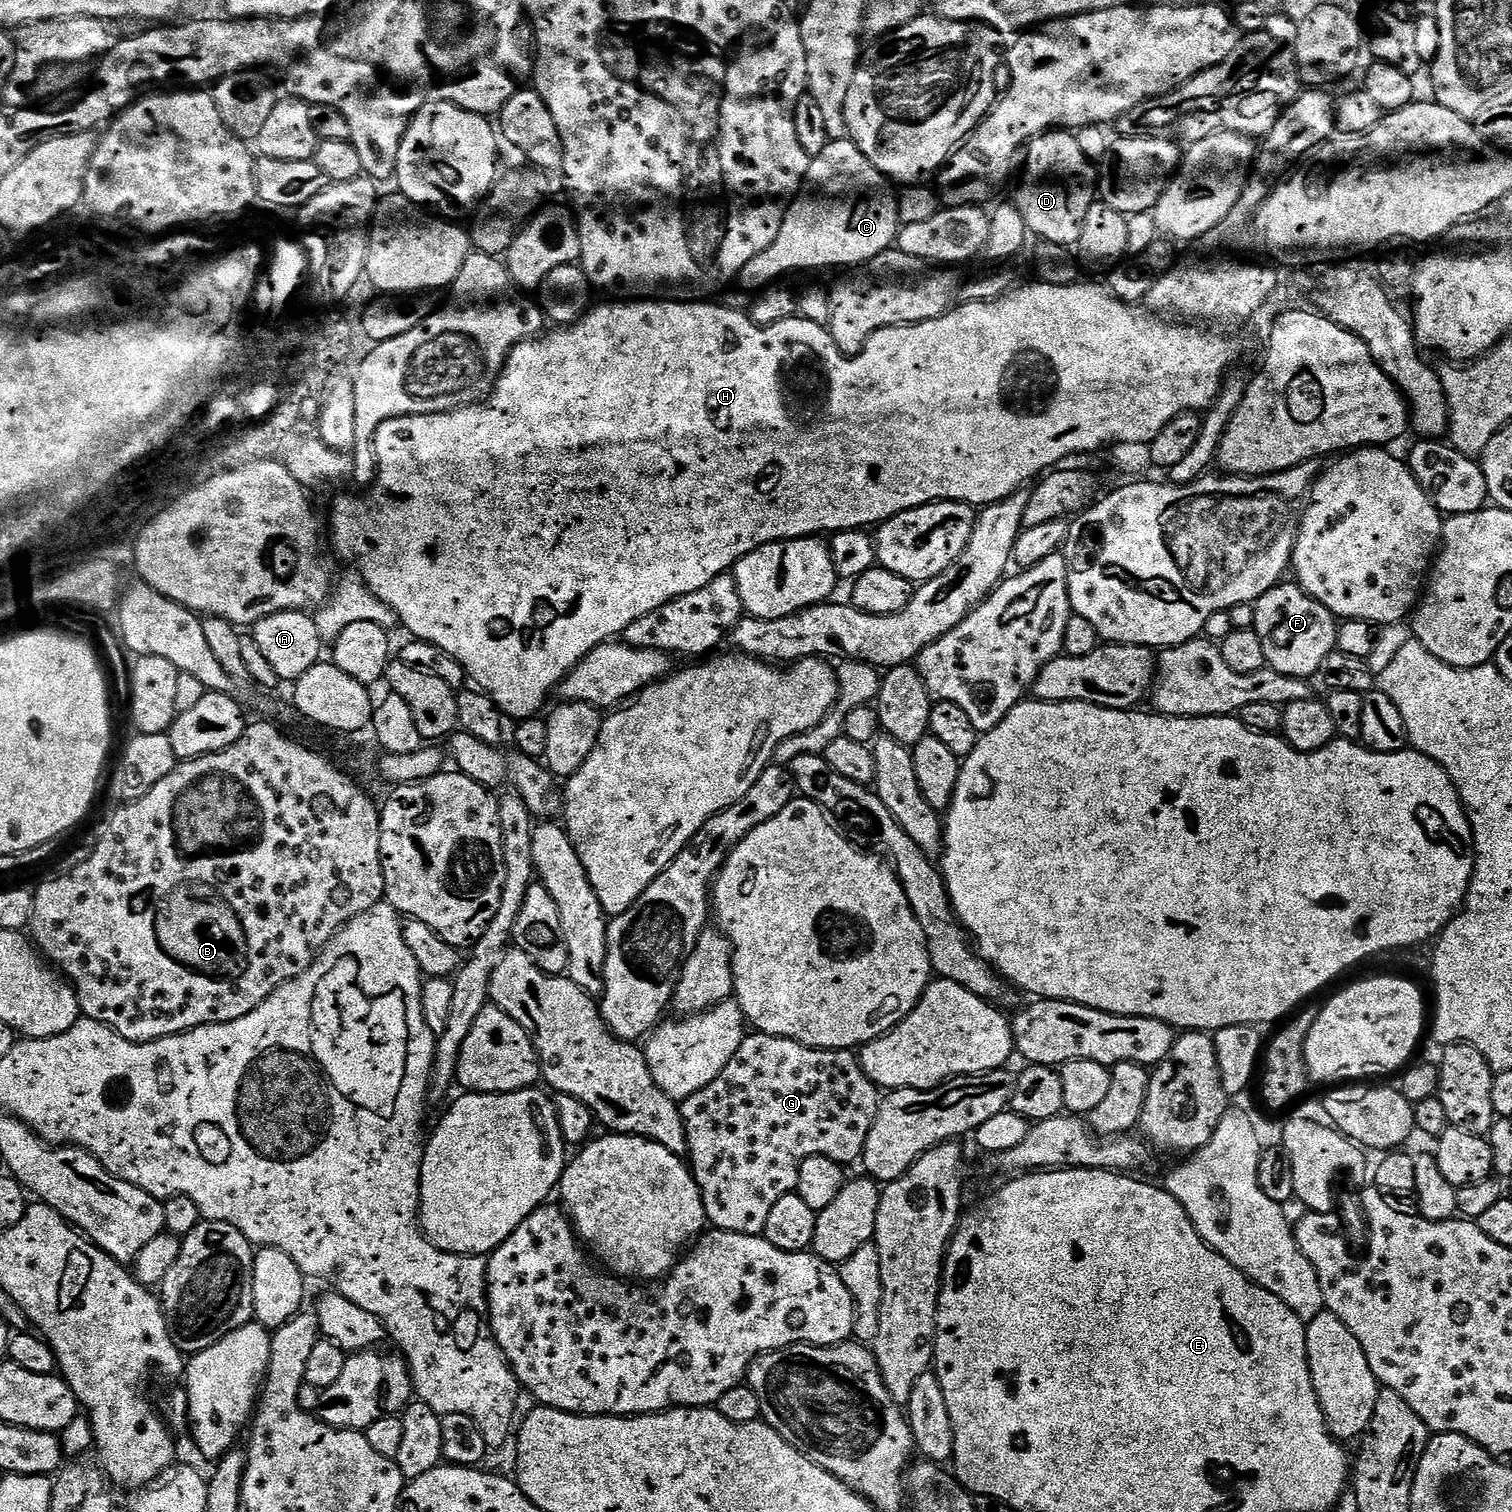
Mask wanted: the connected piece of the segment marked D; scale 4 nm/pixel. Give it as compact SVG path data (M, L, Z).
M1053 130L1035 136L1028 141L1023 160L1024 173L1010 200L1016 205L1018 214L1026 218L1029 233L1046 242L1079 245L1087 211L1098 200L1097 165L1089 160L1075 135L1068 130Z

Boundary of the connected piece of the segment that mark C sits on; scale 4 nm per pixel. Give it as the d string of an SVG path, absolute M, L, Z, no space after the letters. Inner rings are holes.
M829 140L822 154L811 157L806 177L809 185L820 188L820 196L804 196L800 194L788 205L784 213L782 230L778 230L778 238L762 254L750 258L746 266L742 266L738 277L743 291L748 294L759 294L771 288L783 278L787 272L808 272L811 268L848 268L851 264L864 266L876 259L878 254L889 251L895 245L896 236L901 230L900 202L897 193L892 193L893 185L887 176L866 158L852 141Z

